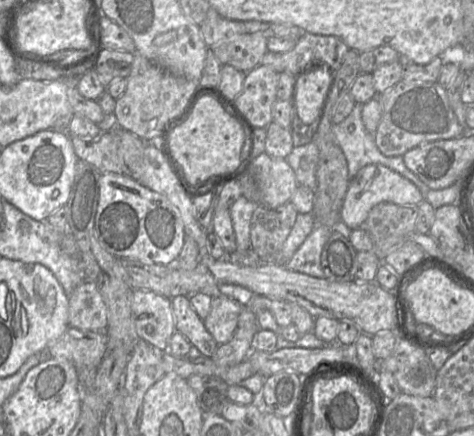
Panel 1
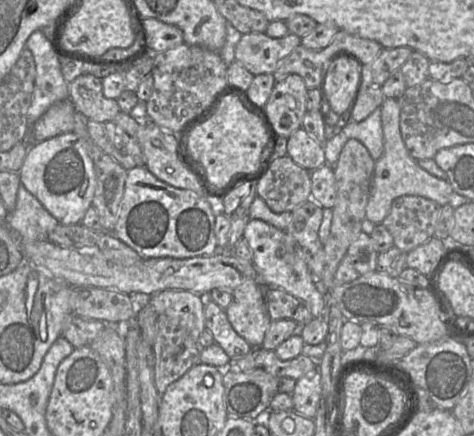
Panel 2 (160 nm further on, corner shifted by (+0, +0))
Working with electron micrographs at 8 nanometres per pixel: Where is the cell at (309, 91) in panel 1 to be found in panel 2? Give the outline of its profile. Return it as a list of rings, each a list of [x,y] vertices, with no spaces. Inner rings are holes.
[[[342,54],[330,63],[321,87],[324,99],[336,114],[343,115],[354,106],[362,76],[362,64]]]

